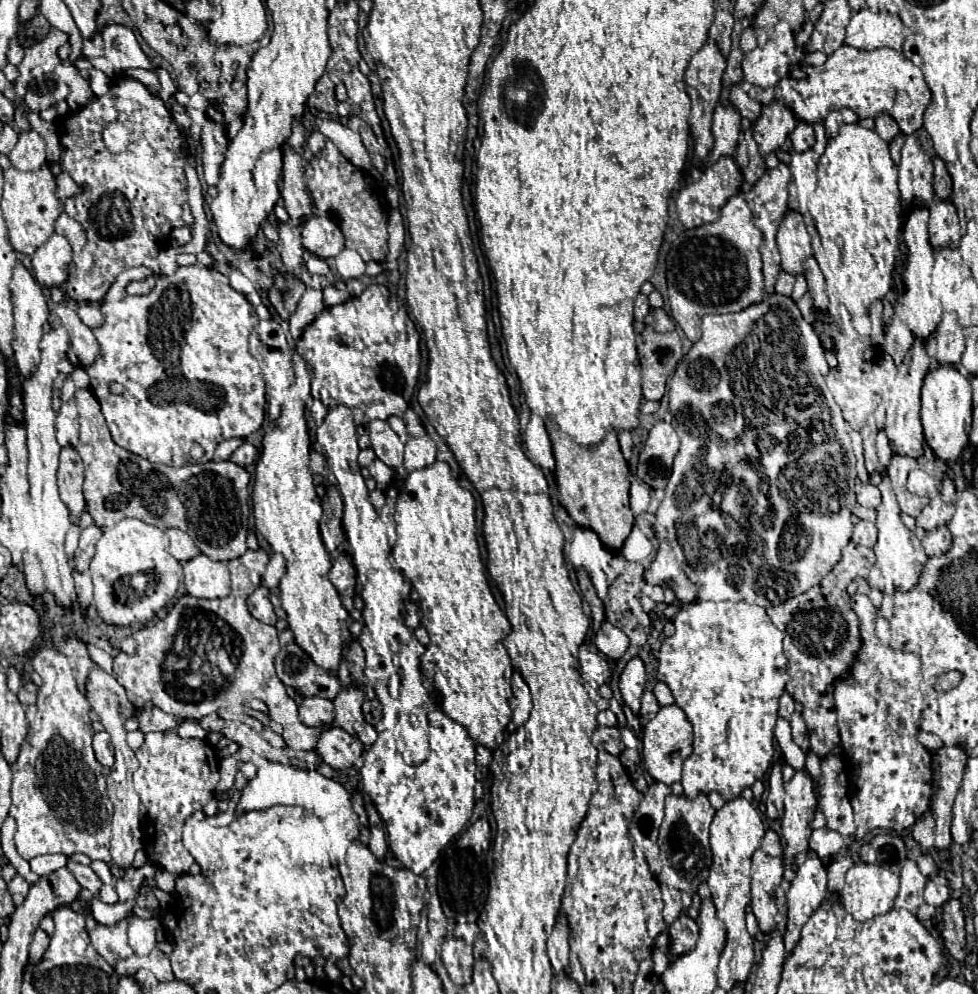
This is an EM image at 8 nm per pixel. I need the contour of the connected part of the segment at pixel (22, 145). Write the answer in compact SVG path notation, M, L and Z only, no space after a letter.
M31 129L25 133L19 133L19 141L15 149L7 155L11 165L19 171L35 171L47 165L47 151L43 139Z

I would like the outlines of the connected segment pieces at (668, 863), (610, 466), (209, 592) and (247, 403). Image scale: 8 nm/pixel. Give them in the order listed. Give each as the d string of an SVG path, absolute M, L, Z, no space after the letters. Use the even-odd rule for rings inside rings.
M669 795L665 799L665 819L659 829L659 847L663 871L659 881L667 887L687 889L691 895L697 893L699 885L707 881L711 873L711 849L709 849L709 825L715 817L715 809L705 795L697 799L687 799L685 795Z
M547 417L545 425L553 443L553 453L557 455L555 475L559 487L559 503L577 525L593 529L605 547L613 551L621 549L635 523L635 517L629 507L629 465L619 449L617 433L607 431L605 439L597 447L581 447L569 439L551 417Z
M197 555L185 563L185 589L197 599L223 599L231 593L229 571L225 563Z
M199 265L177 267L173 275L157 277L153 291L139 297L121 293L121 287L115 283L99 305L99 311L103 323L93 329L99 355L87 365L89 389L95 393L111 439L119 447L151 463L181 467L191 461L189 449L193 443L203 447L203 461L211 461L217 443L231 437L243 439L261 427L267 403L265 381L259 363L247 353L249 331L259 318L254 306L229 285L225 275ZM111 383L121 383L125 391L113 395L109 391Z

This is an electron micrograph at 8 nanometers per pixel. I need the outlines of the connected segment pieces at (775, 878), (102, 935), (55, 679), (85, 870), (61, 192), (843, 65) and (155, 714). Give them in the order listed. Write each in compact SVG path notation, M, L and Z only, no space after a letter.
M757 849L751 857L751 879L759 881L763 889L773 891L783 881L783 859Z
M129 913L129 917L125 917L123 921L119 921L117 925L97 925L93 931L89 931L91 937L91 945L93 949L111 965L115 967L121 959L127 959L133 953L133 949L127 943L127 929L129 929L129 919L135 917L133 913Z
M39 647L35 655L31 657L31 667L39 673L43 679L43 685L37 691L35 703L27 705L27 741L25 747L19 753L19 759L15 765L11 765L13 771L13 807L9 815L17 823L15 831L15 845L23 859L31 861L33 857L47 855L47 853L61 853L65 857L71 857L75 853L83 853L87 857L111 861L109 855L109 839L111 839L111 813L107 813L107 791L105 791L105 779L101 775L101 765L95 759L91 741L95 731L91 729L89 719L89 705L83 695L83 691L77 687L77 679L73 677L73 671L67 663L67 659L55 651L55 647Z
M69 861L67 863L67 869L71 871L71 875L79 881L79 885L83 887L83 889L89 889L95 897L99 897L99 889L101 889L101 879L93 873L93 869L89 867L89 865L79 865L79 863L73 863L73 861Z
M61 173L57 177L57 195L59 195L59 199L69 199L73 195L79 195L82 191L83 187L77 185L69 175Z
M843 45L827 57L825 65L803 65L803 71L805 77L793 79L791 75L785 75L773 87L773 97L785 103L799 121L821 123L829 111L849 107L861 119L889 113L901 127L903 135L911 135L923 127L923 111L931 103L931 91L923 79L923 71L895 49L883 47L875 51L861 51Z
M157 707L151 709L149 717L139 715L139 723L141 723L143 733L149 733L149 731L175 731L177 729L177 719L171 717L169 713L163 713Z

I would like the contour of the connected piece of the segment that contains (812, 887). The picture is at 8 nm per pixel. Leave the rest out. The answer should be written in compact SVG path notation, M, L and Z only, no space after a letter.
M809 857L797 867L797 877L787 891L787 953L799 943L801 927L819 909L827 893L827 867L819 857Z

